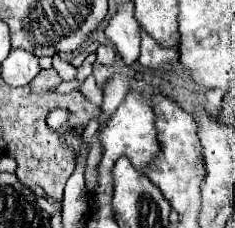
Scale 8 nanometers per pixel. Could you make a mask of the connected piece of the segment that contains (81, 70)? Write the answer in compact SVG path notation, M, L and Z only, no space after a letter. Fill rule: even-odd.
M95 53L93 55L89 55L85 61L83 61L83 65L81 67L77 67L77 75L75 75L75 81L85 81L89 75L91 75L91 65L95 63Z

